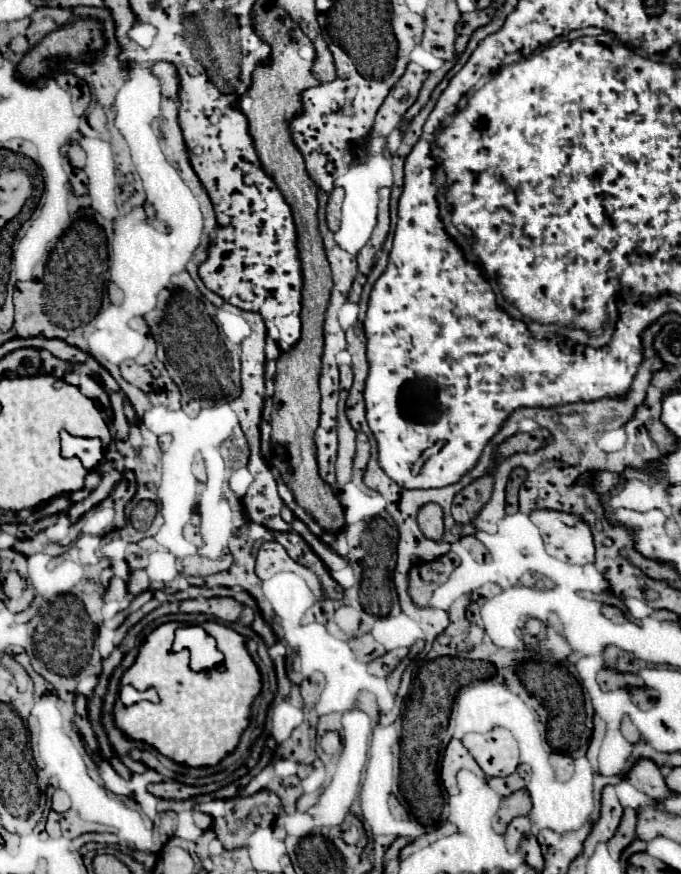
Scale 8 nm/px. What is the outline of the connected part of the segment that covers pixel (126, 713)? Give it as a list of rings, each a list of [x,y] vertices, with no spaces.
[[[214,620],[204,622],[204,630],[216,640],[218,650],[224,650],[224,662],[214,668],[194,672],[188,666],[186,650],[170,650],[176,628],[176,622],[158,626],[142,644],[136,662],[122,676],[122,684],[132,684],[138,690],[154,686],[158,690],[160,704],[124,706],[118,700],[114,706],[114,722],[132,740],[142,740],[154,746],[160,754],[178,764],[194,768],[216,766],[238,746],[242,732],[248,728],[250,706],[262,690],[262,676],[246,650],[244,636]]]

